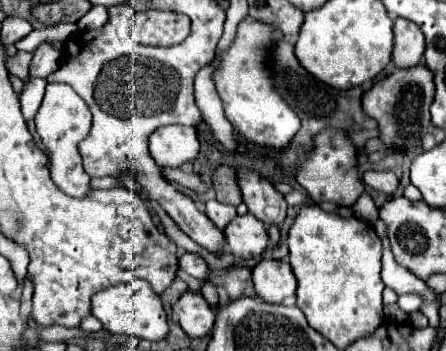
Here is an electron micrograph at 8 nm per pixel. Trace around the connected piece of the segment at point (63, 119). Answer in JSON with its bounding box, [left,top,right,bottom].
[35,83,93,199]

